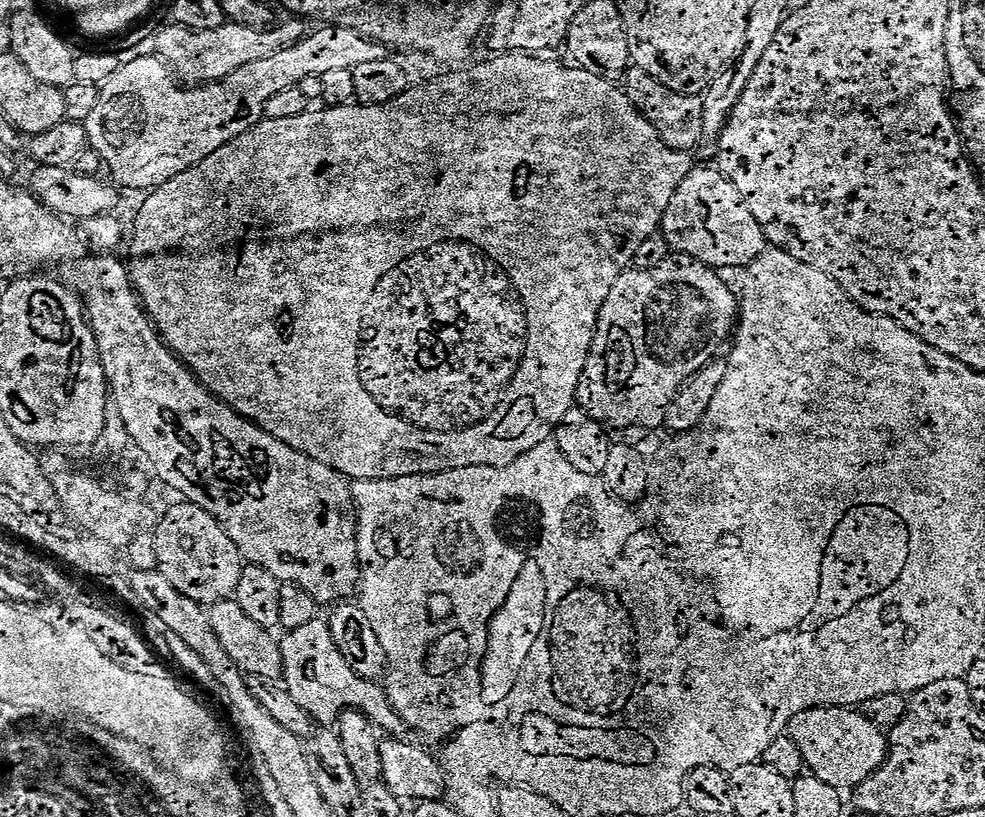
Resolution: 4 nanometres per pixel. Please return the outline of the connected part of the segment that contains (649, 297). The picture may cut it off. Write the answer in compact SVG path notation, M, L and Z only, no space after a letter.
M679 254L669 255L668 258L654 269L625 270L616 279L602 310L596 319L596 332L592 335L592 349L588 351L588 359L584 362L584 378L582 381L582 408L592 419L596 420L605 429L613 428L616 432L629 432L636 436L639 432L644 432L647 428L656 428L665 423L665 412L668 408L670 398L676 395L679 389L690 378L702 370L708 363L715 360L720 351L719 348L724 343L729 343L734 329L738 324L738 300L732 297L732 292L728 289L728 284L723 280L721 273L715 268L708 268L702 262L698 262L689 256Z

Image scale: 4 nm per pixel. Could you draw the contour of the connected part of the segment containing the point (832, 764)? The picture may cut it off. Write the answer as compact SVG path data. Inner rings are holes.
M815 708L794 717L790 725L791 743L800 752L804 768L826 786L854 790L873 776L888 755L885 733L859 711L851 708Z

